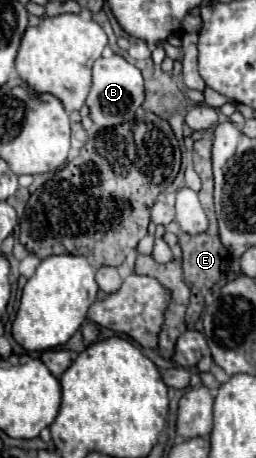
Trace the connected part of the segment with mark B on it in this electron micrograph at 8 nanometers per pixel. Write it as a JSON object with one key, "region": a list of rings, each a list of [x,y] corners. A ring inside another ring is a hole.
{"region":[[[122,55],[112,57],[100,57],[94,63],[94,81],[86,99],[86,105],[90,109],[90,119],[98,127],[114,127],[126,121],[132,121],[136,115],[136,109],[144,101],[144,79],[138,67],[128,63]]]}

